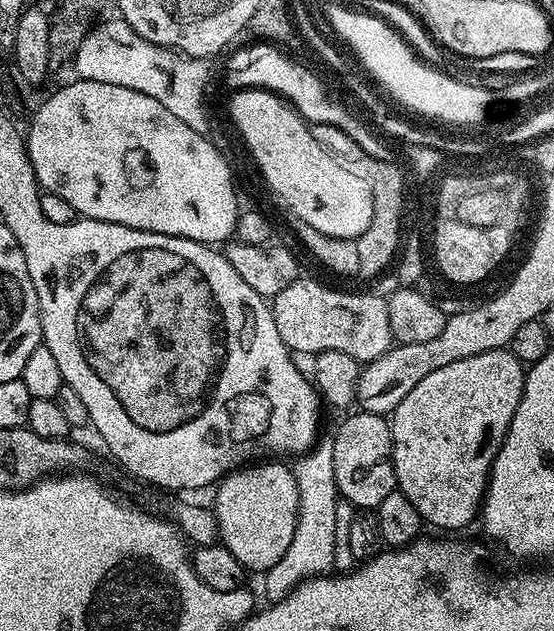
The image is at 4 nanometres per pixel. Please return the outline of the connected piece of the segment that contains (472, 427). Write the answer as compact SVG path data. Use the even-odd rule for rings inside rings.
M509 349L490 351L489 353L477 353L477 357L464 357L462 361L452 361L441 369L433 369L429 377L417 381L409 393L390 412L389 422L391 425L391 460L395 462L395 481L398 490L403 491L405 497L416 506L417 513L423 521L432 523L435 527L444 527L444 532L455 533L458 527L467 527L471 522L476 522L483 506L483 496L487 494L487 478L491 476L491 466L497 457L503 438L507 436L509 425L513 421L513 413L517 413L517 405L523 396L523 380L525 378L524 364L519 362L514 353Z

